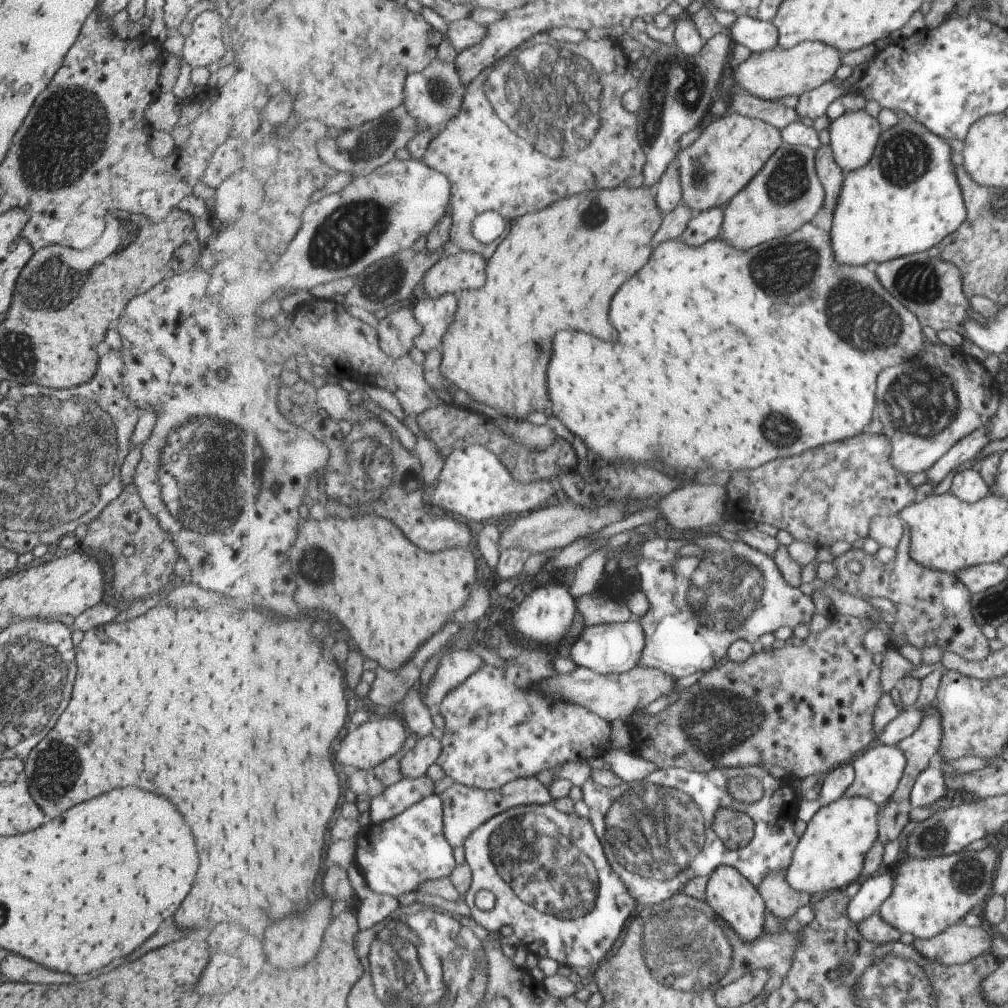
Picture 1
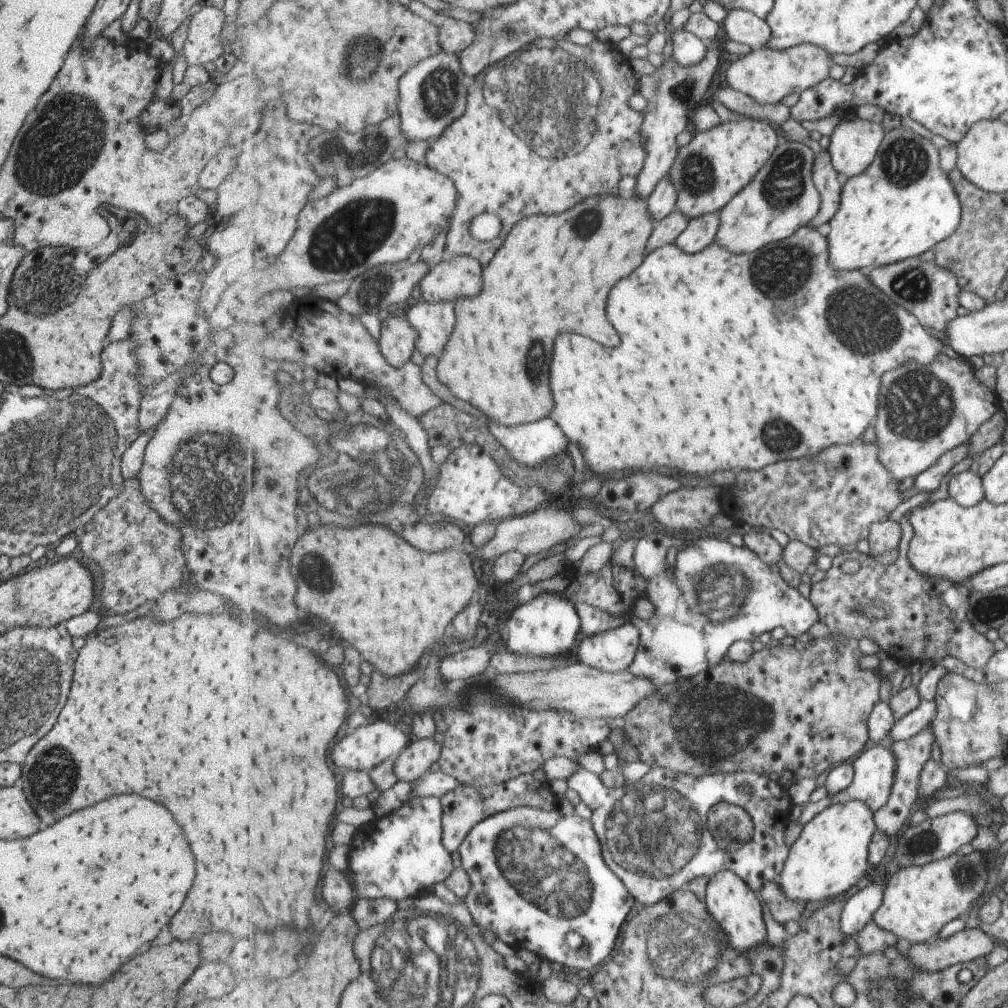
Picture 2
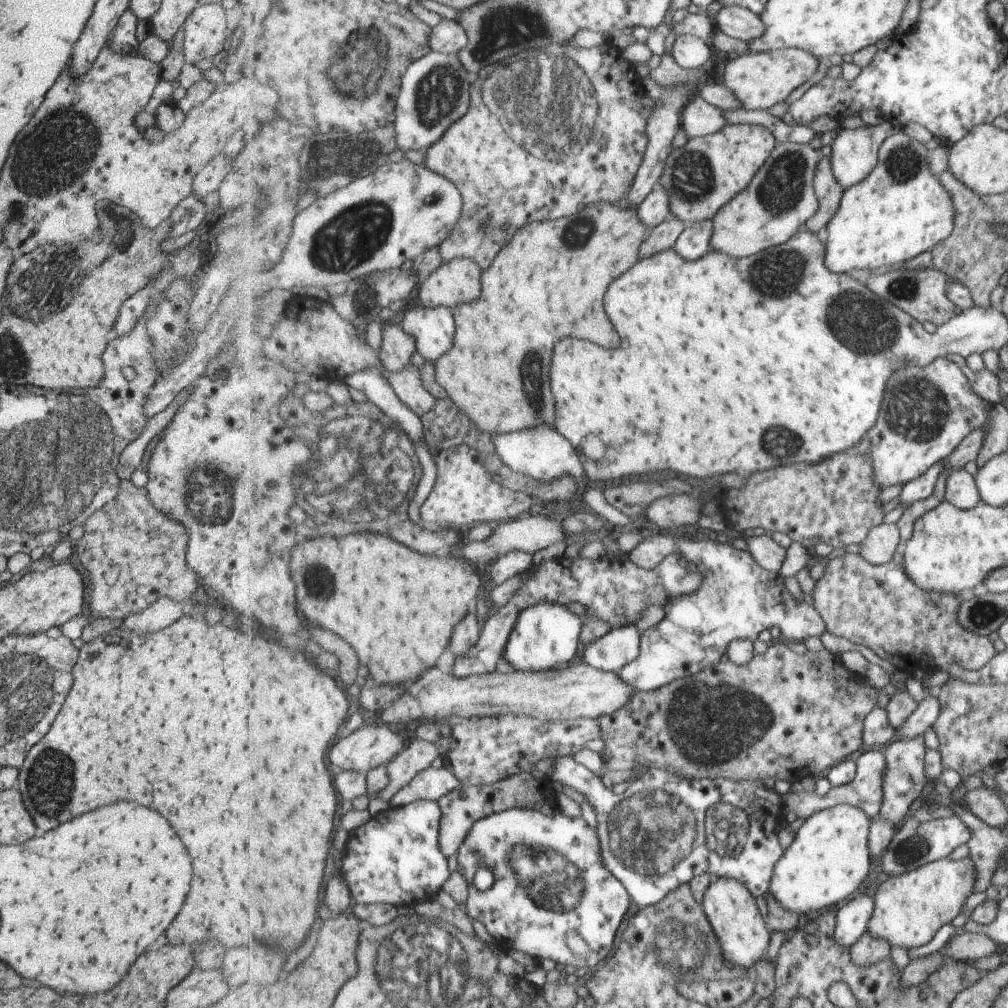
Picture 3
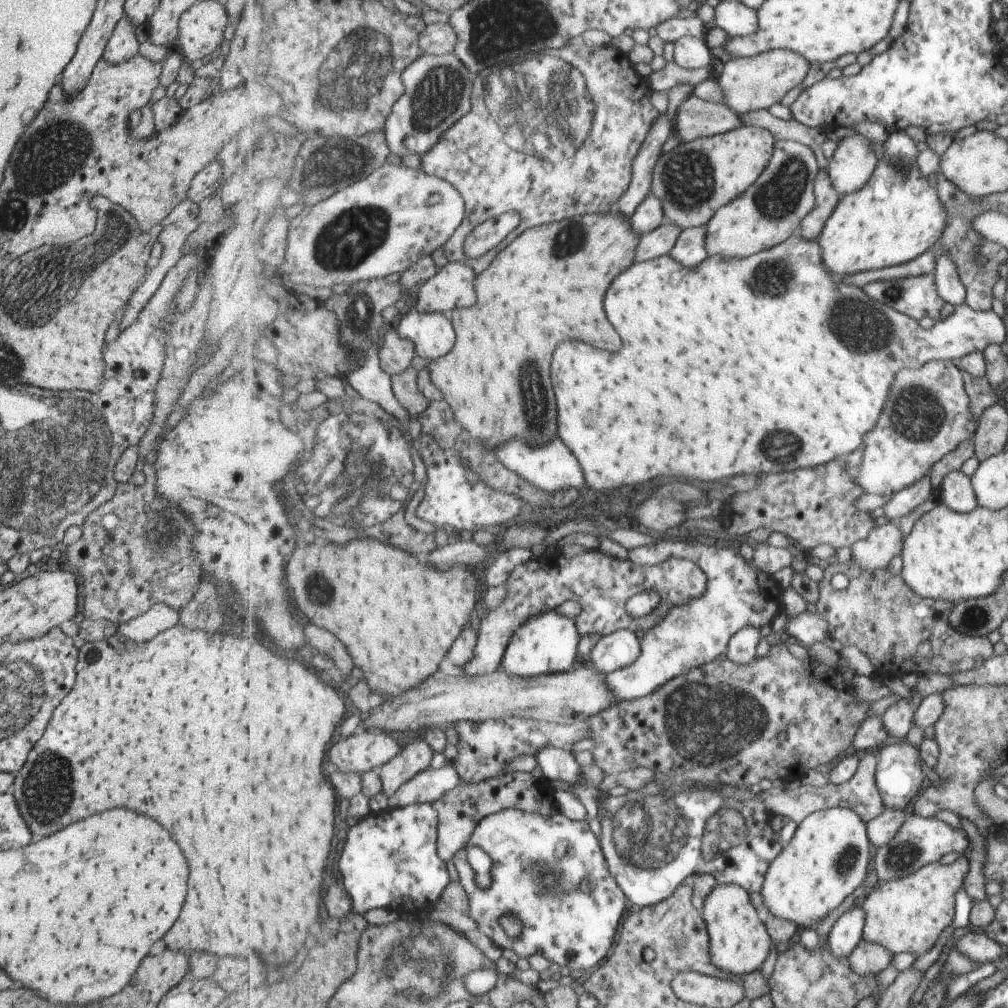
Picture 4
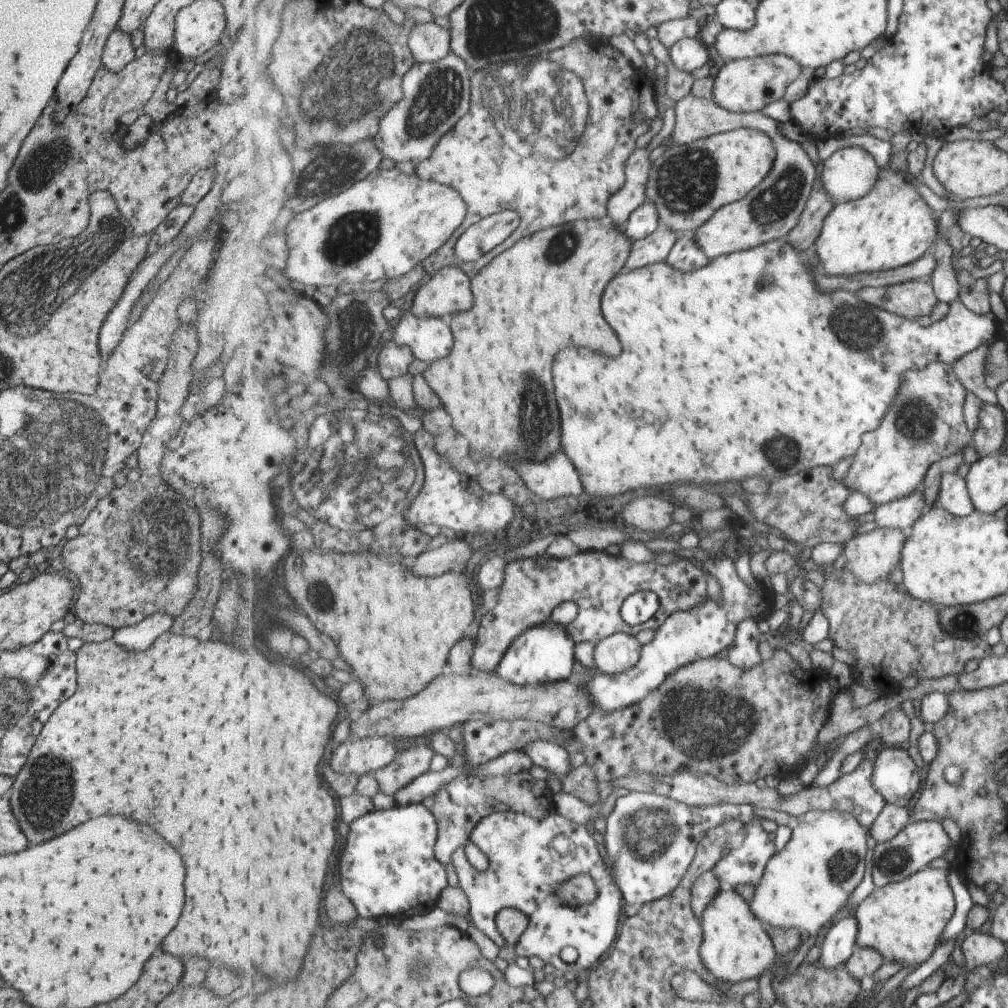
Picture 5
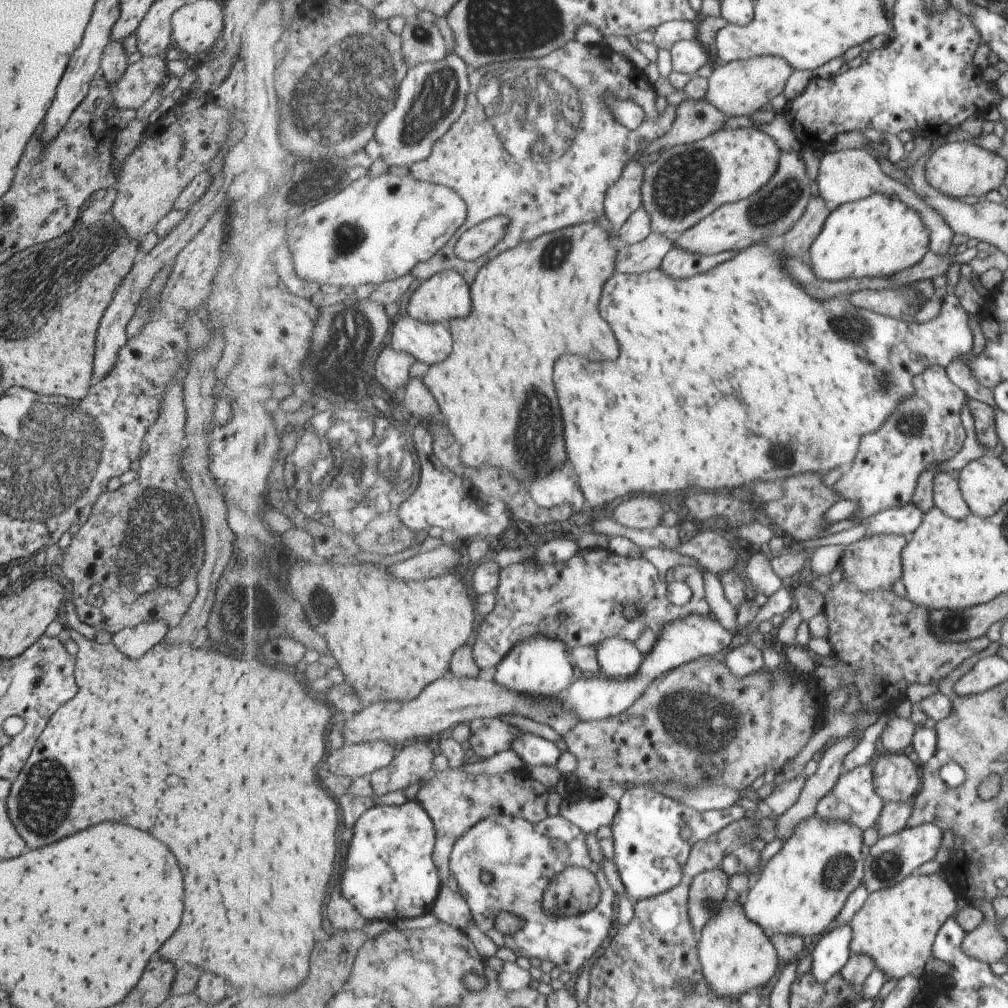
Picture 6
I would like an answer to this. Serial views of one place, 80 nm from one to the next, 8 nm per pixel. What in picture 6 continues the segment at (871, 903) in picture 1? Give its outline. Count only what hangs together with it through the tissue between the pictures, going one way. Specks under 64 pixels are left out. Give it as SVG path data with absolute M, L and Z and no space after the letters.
M850 923L833 926L822 936L812 952L811 972L820 983L841 973L852 955L853 927Z

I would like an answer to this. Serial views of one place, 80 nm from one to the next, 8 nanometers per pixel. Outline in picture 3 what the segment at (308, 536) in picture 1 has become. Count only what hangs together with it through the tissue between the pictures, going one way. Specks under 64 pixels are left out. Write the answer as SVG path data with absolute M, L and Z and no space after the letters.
M373 531L350 533L342 537L315 534L310 539L296 544L296 547L292 550L291 567L293 580L297 584L298 610L305 612L307 618L319 622L323 628L333 630L333 632L341 634L345 640L349 640L357 648L361 664L365 664L369 668L369 676L373 676L380 685L410 684L421 678L429 669L432 669L437 664L439 656L447 650L455 626L465 618L465 615L469 614L469 606L477 598L479 588L481 588L481 580L479 580L477 572L473 570L473 562L466 559L465 556L453 556L446 551L433 556L426 555L400 543L389 535L374 533Z

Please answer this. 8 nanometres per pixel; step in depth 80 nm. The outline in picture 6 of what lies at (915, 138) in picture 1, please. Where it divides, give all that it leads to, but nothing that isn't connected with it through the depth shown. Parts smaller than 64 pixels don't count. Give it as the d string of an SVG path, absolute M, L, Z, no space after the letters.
M875 193L852 203L832 208L821 234L810 248L811 266L816 275L828 281L887 277L919 263L927 253L927 228L917 210L885 193Z

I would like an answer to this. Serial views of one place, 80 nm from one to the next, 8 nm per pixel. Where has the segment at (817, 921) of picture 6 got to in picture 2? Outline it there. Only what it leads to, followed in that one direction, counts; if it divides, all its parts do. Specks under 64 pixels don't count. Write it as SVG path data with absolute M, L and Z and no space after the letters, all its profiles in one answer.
M850 801L839 803L825 808L819 812L809 824L805 825L799 838L791 848L791 856L785 860L783 872L779 874L778 883L787 898L797 900L797 902L813 902L825 900L825 898L839 898L847 894L859 880L867 877L869 870L870 845L877 830L876 820L873 810L865 802Z

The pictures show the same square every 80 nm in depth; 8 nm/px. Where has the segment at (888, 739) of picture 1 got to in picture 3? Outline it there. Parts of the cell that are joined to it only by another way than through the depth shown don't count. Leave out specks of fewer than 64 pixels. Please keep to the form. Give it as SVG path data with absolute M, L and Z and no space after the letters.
M929 693L927 696L917 703L917 707L911 714L906 724L902 728L896 730L896 733L902 739L914 738L922 736L925 731L928 731L940 713L940 704L936 700L935 693Z

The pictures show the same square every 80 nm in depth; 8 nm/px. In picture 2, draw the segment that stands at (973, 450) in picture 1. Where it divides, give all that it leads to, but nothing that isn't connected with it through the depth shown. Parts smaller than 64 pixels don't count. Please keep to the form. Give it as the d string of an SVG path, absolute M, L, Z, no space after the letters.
M967 441L939 456L929 468L915 476L912 487L917 494L934 492L935 488L939 486L940 478L943 478L945 473L951 470L959 460L963 460L967 456L965 448L967 448Z

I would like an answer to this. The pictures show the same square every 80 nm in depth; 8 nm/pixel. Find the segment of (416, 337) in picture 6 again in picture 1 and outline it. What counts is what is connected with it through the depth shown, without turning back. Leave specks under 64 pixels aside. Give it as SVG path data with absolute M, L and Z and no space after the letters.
M448 294L435 298L427 298L419 301L413 308L413 316L417 318L417 322L423 326L423 333L421 337L416 340L416 348L424 354L429 353L431 350L442 349L444 338L448 335L449 328L452 327L456 319L456 313L459 308L459 295Z

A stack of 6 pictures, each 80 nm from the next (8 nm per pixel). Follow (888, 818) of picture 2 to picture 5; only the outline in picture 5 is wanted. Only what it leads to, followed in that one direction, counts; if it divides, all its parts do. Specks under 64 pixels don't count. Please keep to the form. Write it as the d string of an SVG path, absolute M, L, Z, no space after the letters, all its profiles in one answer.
M887 746L876 756L873 784L887 802L900 807L911 807L909 800L911 800L911 796L919 788L919 772L917 772L917 767L913 764L913 760L909 758L907 746Z

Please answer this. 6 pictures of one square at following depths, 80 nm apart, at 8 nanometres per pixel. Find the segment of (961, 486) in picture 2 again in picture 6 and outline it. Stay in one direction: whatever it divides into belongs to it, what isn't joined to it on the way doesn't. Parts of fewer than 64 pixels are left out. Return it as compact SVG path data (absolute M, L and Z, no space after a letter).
M941 472L934 477L934 503L941 512L955 520L964 519L970 508L965 502L958 480L951 478L951 474Z

